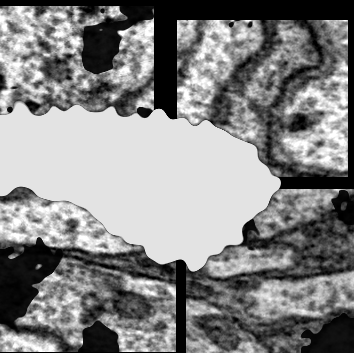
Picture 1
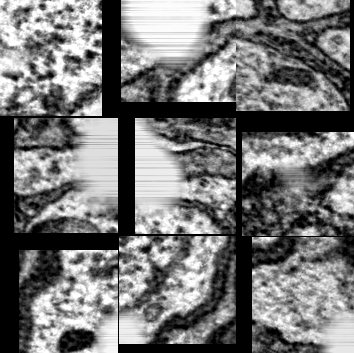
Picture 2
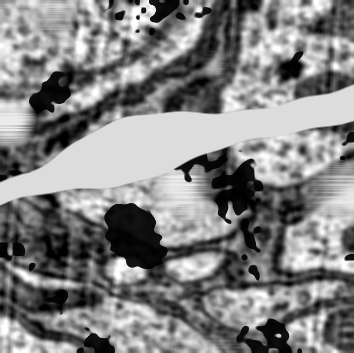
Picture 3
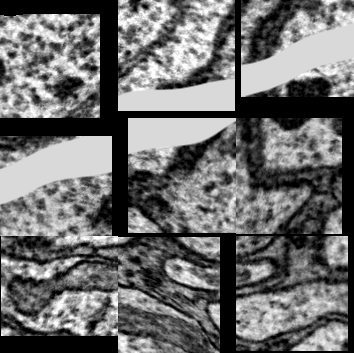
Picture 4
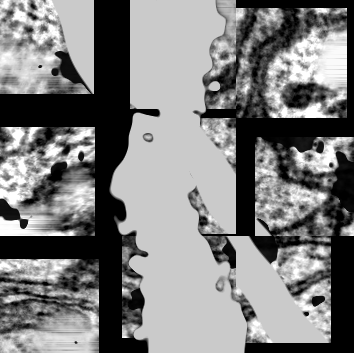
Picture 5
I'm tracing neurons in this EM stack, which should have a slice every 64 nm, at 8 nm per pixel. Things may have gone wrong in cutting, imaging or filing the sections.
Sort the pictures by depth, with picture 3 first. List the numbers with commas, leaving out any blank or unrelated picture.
3, 2, 5, 4, 1

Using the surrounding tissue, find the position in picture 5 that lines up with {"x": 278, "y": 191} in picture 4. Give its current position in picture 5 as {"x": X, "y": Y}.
{"x": 318, "y": 183}

